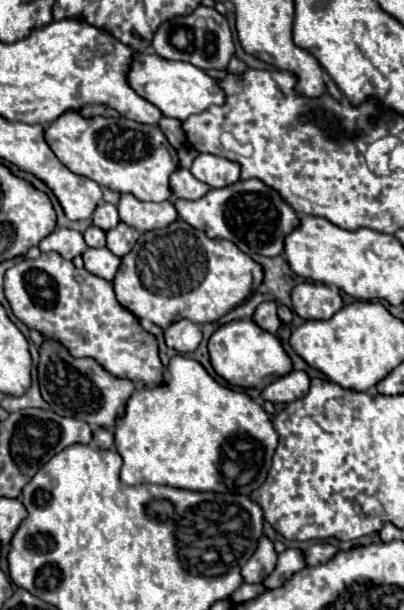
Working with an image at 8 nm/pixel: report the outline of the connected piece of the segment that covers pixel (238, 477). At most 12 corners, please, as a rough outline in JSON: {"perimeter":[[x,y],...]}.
{"perimeter":[[171,357],[115,423],[125,485],[251,495],[279,435]]}

